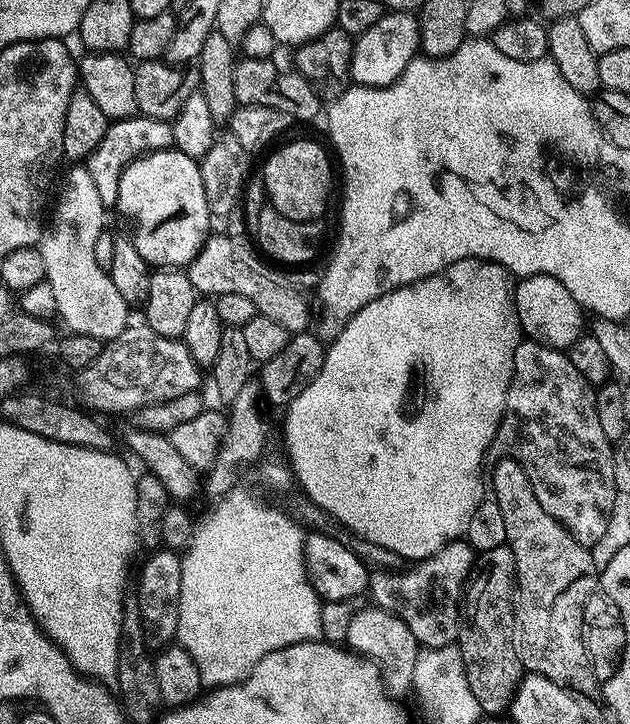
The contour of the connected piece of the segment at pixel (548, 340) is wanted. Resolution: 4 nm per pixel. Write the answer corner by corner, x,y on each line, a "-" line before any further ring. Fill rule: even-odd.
529,276
521,279
512,293
512,305
516,307
516,320
521,333
548,348
566,350
579,336
585,335
586,313
578,302
574,302
574,294
570,294
558,278

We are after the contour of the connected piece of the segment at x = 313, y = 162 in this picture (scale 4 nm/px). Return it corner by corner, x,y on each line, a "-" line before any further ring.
292,140
281,148
275,148
267,153
268,161
264,164
267,203
276,208
278,214
286,214
286,218
294,218
298,222
319,221
319,216
328,208
328,183
332,180
332,168
334,172
333,161
332,164
328,161
329,149
324,149
316,140

